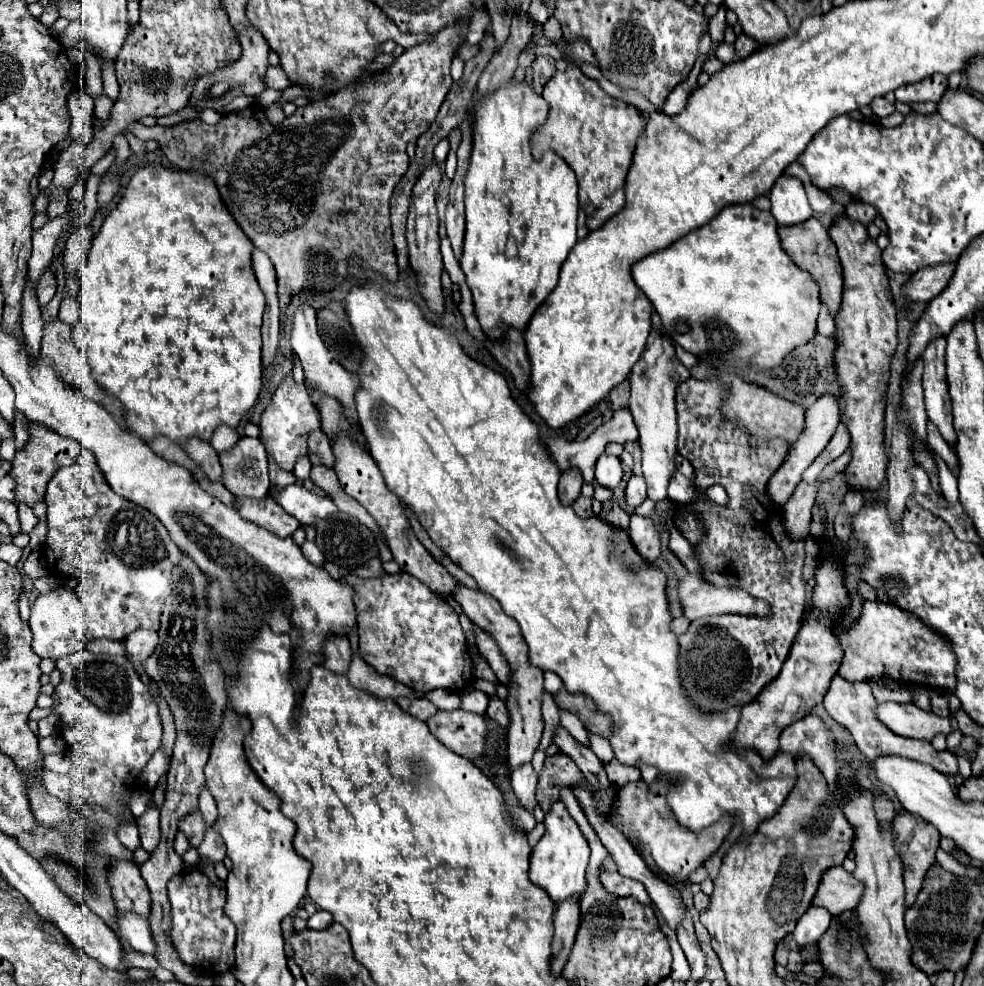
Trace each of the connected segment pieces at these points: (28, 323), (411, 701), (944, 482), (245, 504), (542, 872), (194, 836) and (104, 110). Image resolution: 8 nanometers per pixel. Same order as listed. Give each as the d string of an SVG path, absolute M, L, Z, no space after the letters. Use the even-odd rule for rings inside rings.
M28 280L28 284L24 286L24 300L22 300L22 332L24 332L24 340L32 354L40 352L42 324L44 324L44 320L40 316L40 306L36 300L34 284L32 284L32 280Z
M398 698L396 700L398 702L398 706L404 710L404 712L408 712L408 714L412 714L414 718L418 718L418 720L428 720L430 716L434 716L436 714L436 706L430 702L430 700L418 700L418 698Z
M934 456L936 458L936 462L938 462L938 468L940 468L940 486L942 486L942 494L944 494L944 498L946 498L946 502L950 504L950 506L956 506L958 504L958 480L956 480L956 476L946 468L946 464L938 458L938 456Z
M238 498L240 504L240 516L252 522L258 522L260 526L270 528L270 532L286 538L294 534L294 530L300 526L300 522L286 514L272 498L262 498L262 500L250 500L250 498Z
M556 802L552 806L552 810L546 814L544 824L546 824L546 834L532 850L528 876L536 886L548 892L554 904L560 904L562 900L582 894L586 890L586 866L590 858L590 846L562 802Z
M196 808L194 812L190 812L188 816L184 816L184 818L180 820L178 828L188 836L190 844L192 844L194 848L198 848L198 844L204 840L204 832L206 832L208 824L206 824L206 820L202 820L200 810Z
M100 94L94 98L94 116L96 118L100 118L100 120L108 118L110 110L112 110L112 104L110 104L110 98L106 94Z

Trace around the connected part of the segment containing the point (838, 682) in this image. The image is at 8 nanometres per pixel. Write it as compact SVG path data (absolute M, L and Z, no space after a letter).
M838 674L832 678L832 684L830 684L830 688L824 696L824 708L828 710L828 714L852 732L852 738L854 738L856 746L868 758L876 758L880 754L898 754L898 756L906 756L906 758L912 758L912 760L926 762L942 774L956 774L958 772L958 760L952 752L948 752L948 750L936 752L932 748L932 744L926 742L926 740L896 736L892 730L888 730L888 728L884 728L884 724L880 724L880 720L874 714L874 706L876 706L876 700L872 696L872 690L870 690L868 682L852 684L852 682L846 682L844 678L840 678Z

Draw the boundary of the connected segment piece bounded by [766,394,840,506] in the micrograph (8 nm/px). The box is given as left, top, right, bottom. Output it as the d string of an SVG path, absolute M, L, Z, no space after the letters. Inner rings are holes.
M824 394L820 396L820 400L816 400L816 404L812 404L812 408L806 410L806 428L800 434L800 438L794 444L794 450L788 454L786 462L782 464L782 468L776 470L776 474L772 476L772 480L768 482L768 498L776 504L776 506L784 506L788 502L788 498L792 496L794 488L798 486L798 482L802 480L804 470L816 460L816 456L826 448L826 444L830 442L836 426L840 422L840 408L838 408L838 398L832 394Z

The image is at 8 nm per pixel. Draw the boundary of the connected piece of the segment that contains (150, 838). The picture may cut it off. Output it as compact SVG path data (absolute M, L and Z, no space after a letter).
M154 804L148 806L148 810L144 812L144 816L140 816L138 828L140 828L140 838L142 838L142 848L146 852L154 852L156 846L160 844L160 820L158 820L160 812L156 810Z

